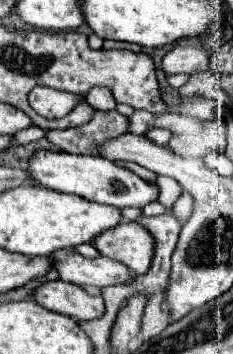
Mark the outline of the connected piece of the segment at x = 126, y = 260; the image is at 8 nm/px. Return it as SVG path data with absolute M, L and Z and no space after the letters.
M122 222L118 228L102 232L102 236L94 240L94 246L100 254L128 266L134 274L144 274L152 262L152 236L134 222Z

